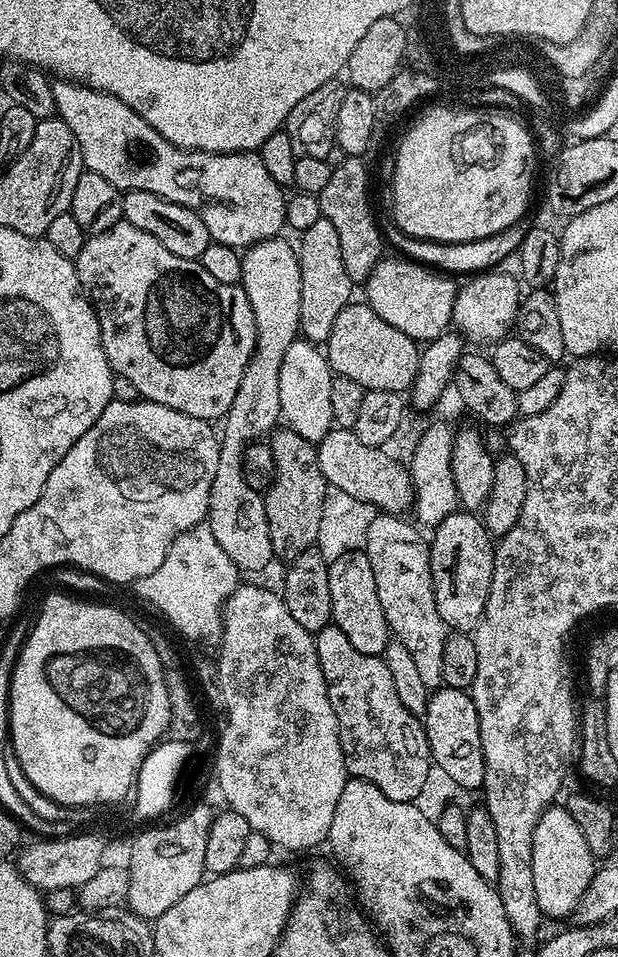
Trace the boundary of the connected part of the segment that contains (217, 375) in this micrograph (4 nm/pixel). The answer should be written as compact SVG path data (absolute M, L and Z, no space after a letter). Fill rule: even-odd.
M125 219L110 226L110 230L89 235L74 263L81 288L95 302L102 350L106 350L113 373L131 381L143 399L190 414L190 418L216 422L227 416L256 349L254 310L250 310L243 287L217 282L202 270L199 260L170 254L154 234L130 226Z

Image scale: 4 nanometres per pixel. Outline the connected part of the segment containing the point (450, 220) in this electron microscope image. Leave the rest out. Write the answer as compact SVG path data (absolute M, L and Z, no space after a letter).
M432 108L424 112L408 128L408 133L400 140L400 149L396 152L396 169L392 172L392 208L391 215L396 224L406 235L419 240L440 241L442 243L464 243L467 240L484 239L492 234L506 230L508 226L525 219L524 211L528 208L528 199L532 196L532 167L538 161L538 148L534 136L526 127L523 128L514 115L504 110L479 112L476 108Z

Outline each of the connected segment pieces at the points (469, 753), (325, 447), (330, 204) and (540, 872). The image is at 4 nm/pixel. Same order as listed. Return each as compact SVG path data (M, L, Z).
M463 688L435 689L429 695L422 717L424 733L430 746L433 765L446 770L460 790L484 787L484 755L482 734L478 730L478 710L474 710L471 695Z
M333 427L316 444L318 466L333 488L344 490L351 497L370 503L377 510L385 513L404 514L413 507L416 492L412 488L412 473L404 468L392 456L384 453L383 447L366 446L366 442L358 442L355 431L350 428Z
M350 156L342 166L332 169L330 182L319 192L320 215L326 217L338 230L338 243L342 245L342 266L346 266L346 274L351 278L353 285L360 286L367 281L368 275L374 266L385 255L386 241L381 235L377 213L372 213L372 200L368 197L368 168L365 161L358 156Z
M567 807L547 808L534 830L534 894L541 913L545 917L571 917L597 869L590 846L586 846L586 838L582 838L582 830L578 830L578 822Z

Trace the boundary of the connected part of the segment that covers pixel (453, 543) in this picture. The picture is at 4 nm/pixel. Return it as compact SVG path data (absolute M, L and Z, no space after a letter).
M465 510L452 512L441 524L435 525L433 532L436 533L430 536L430 574L434 582L434 602L438 602L438 614L442 614L442 622L452 632L475 633L476 627L484 619L486 598L490 598L490 578L494 578L496 550L493 537L477 513Z

